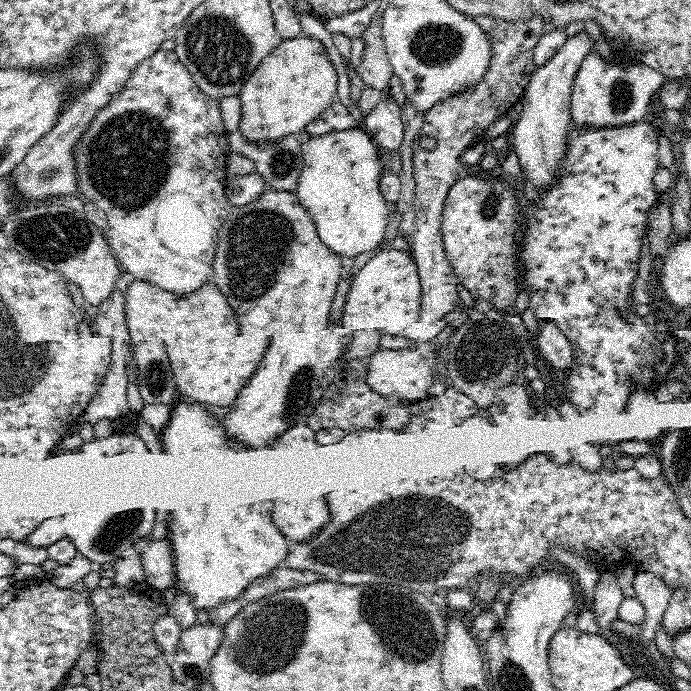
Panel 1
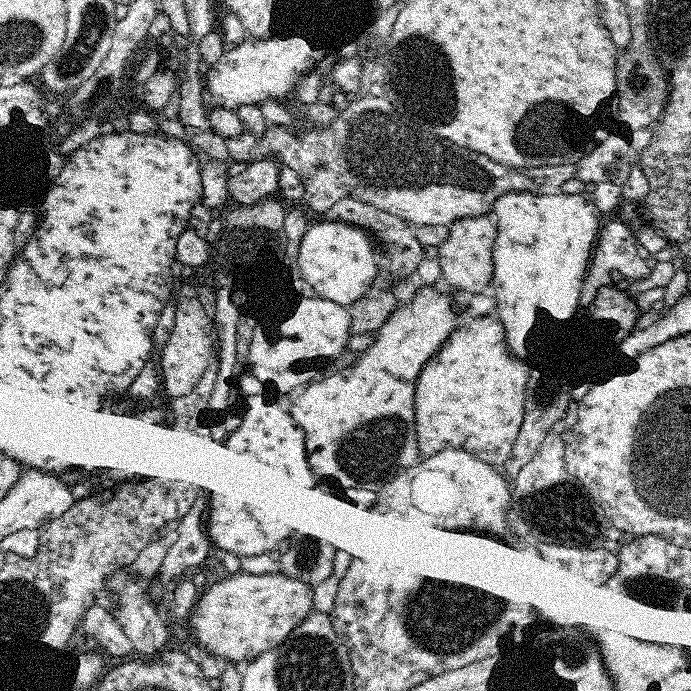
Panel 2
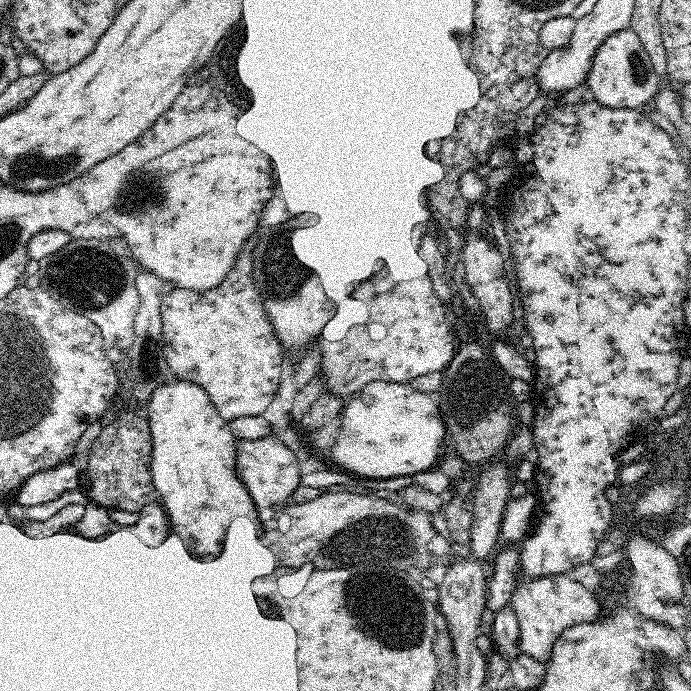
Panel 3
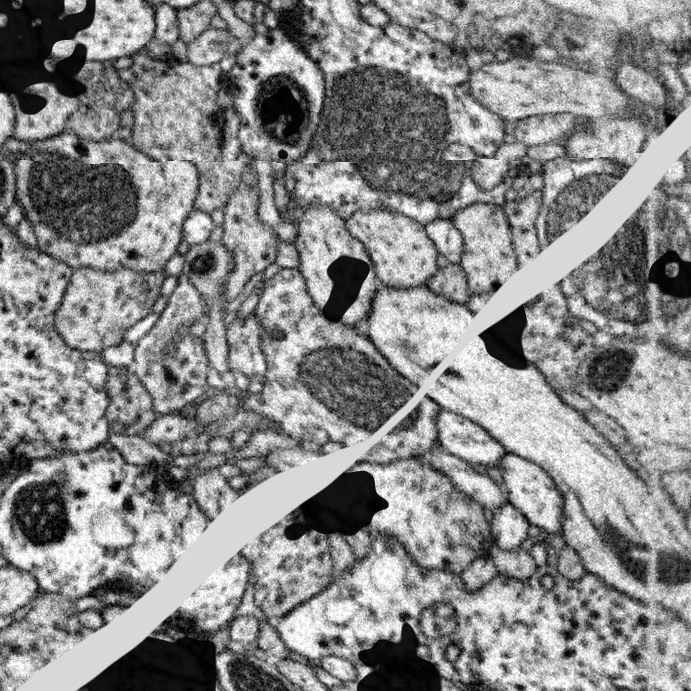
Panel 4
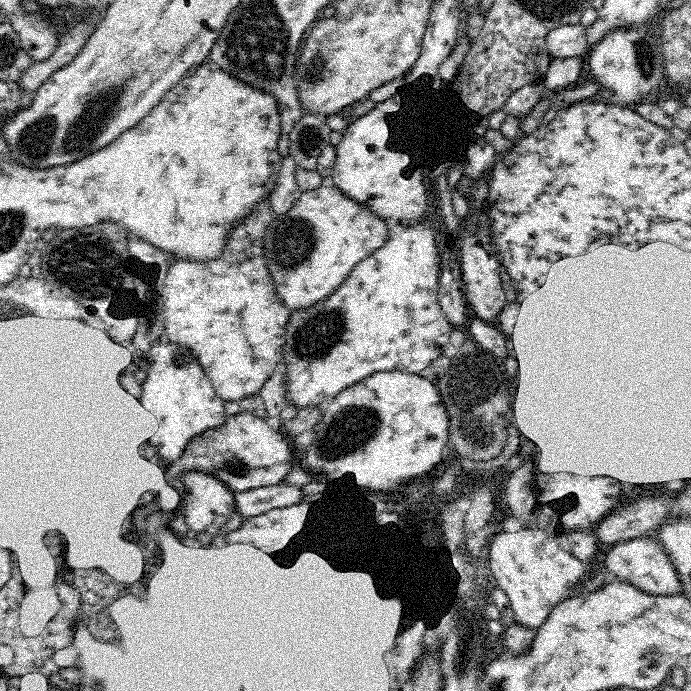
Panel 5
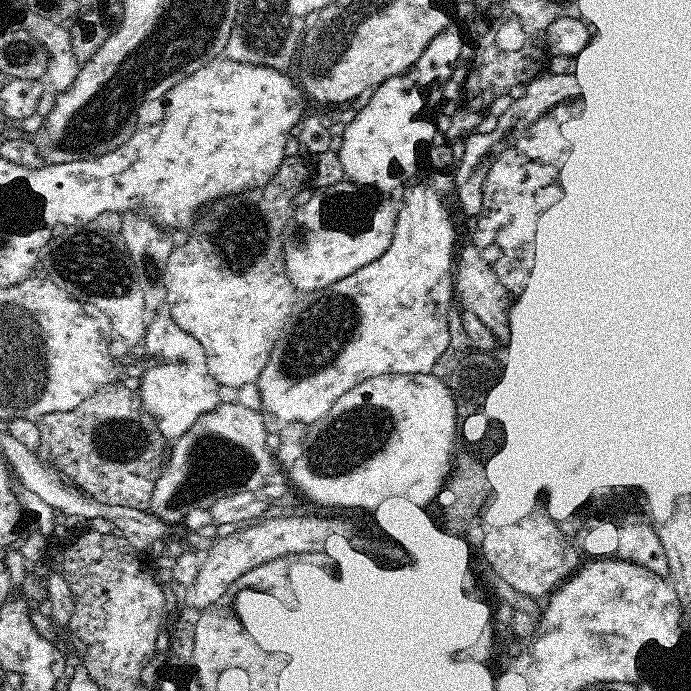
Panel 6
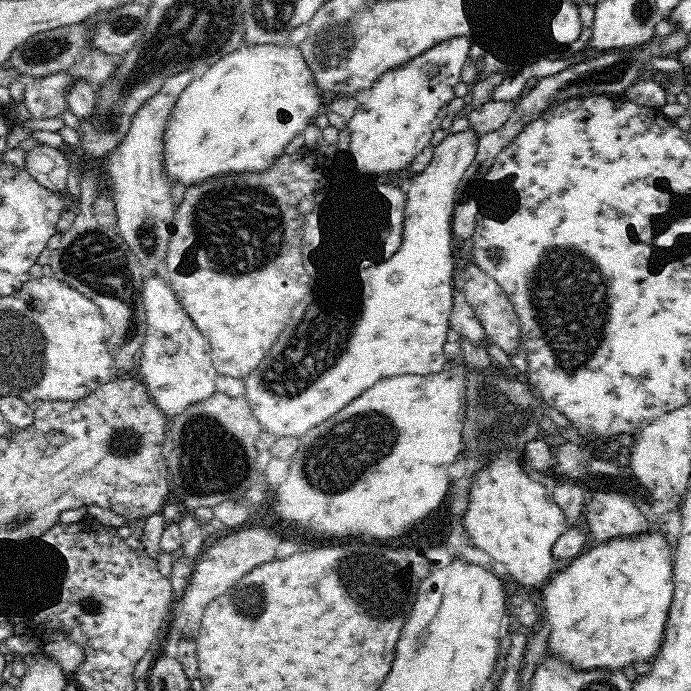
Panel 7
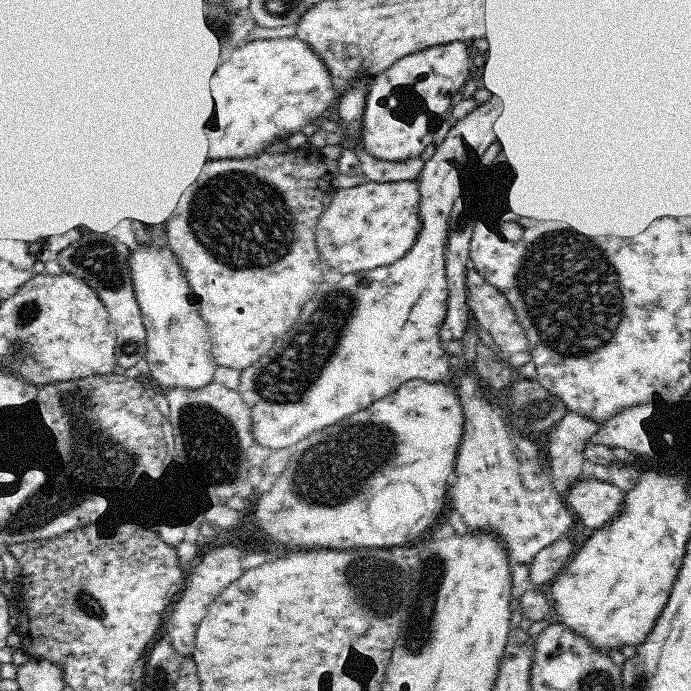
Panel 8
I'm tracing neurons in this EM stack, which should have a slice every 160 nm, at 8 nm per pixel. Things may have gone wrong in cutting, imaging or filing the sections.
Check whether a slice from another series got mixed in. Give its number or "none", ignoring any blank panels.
4

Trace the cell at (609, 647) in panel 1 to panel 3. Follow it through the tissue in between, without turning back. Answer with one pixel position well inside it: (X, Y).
(545, 608)

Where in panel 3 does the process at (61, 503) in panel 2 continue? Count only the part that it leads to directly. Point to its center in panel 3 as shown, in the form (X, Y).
(567, 68)

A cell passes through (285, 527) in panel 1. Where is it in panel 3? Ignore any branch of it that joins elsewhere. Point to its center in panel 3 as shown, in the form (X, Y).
(271, 469)

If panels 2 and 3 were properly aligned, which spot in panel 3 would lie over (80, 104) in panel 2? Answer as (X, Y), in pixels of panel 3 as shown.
(681, 426)

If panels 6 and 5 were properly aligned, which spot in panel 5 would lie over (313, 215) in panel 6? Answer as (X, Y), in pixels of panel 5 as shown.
(313, 215)

